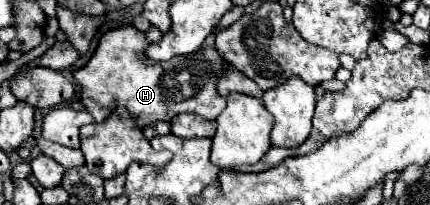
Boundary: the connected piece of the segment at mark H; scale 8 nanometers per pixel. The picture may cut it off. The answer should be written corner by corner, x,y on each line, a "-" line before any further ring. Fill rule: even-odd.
132,25
108,31
94,51
92,59
74,73
80,83
80,101
96,121
110,117
116,107
124,107
140,129
160,121
172,121
174,115
194,113
214,121
226,107
226,99
216,91
218,79
228,71
228,61
216,47
198,49
192,55
178,55
164,63
144,63
144,51
150,45
146,33

